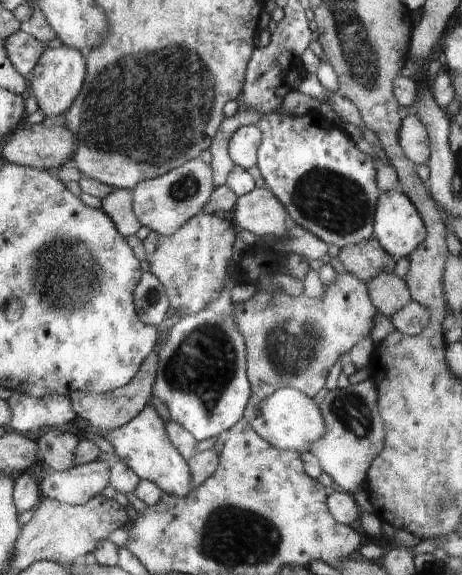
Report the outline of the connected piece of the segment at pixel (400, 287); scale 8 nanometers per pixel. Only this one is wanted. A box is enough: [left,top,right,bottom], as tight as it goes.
[366,273,412,317]

